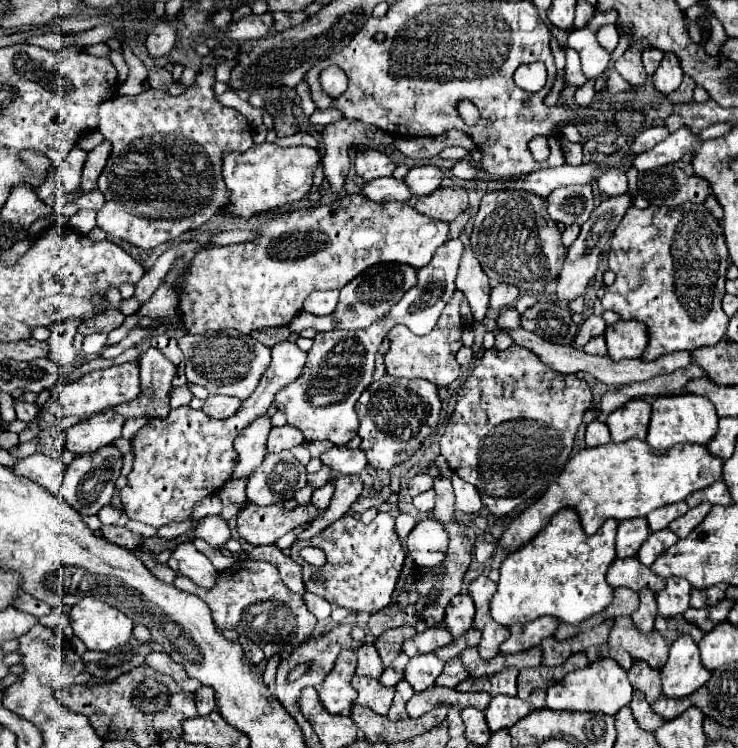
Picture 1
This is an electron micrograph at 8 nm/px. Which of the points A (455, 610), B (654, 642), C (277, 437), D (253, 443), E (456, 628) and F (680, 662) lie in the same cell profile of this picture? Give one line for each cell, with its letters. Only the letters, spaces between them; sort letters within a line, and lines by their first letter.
A E
B
C
D
F

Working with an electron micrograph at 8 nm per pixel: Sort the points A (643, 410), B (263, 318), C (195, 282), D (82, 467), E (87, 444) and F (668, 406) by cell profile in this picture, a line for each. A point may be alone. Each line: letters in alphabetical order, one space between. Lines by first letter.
A
B C
D
E
F

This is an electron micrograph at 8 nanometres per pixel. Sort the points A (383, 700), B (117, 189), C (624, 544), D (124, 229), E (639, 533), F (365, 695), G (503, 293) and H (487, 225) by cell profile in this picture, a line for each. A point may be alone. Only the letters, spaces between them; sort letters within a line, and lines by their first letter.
A F
B D
C E
G
H

